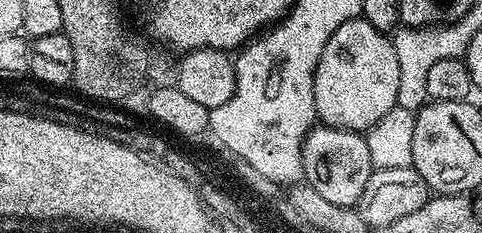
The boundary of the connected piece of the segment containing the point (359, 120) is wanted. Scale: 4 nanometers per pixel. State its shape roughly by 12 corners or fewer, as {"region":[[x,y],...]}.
{"region":[[358,16],[324,43],[317,120],[369,131],[397,106],[393,40]]}

